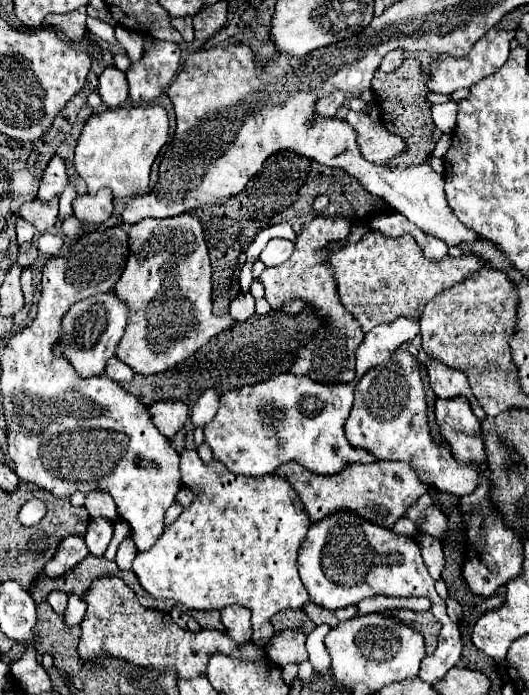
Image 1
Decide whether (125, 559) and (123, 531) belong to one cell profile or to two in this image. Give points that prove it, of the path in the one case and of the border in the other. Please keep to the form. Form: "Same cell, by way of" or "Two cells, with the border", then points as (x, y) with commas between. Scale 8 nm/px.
Two cells, with the border (114, 560), (118, 551), (118, 547), (122, 543), (122, 541), (128, 538), (133, 538)

